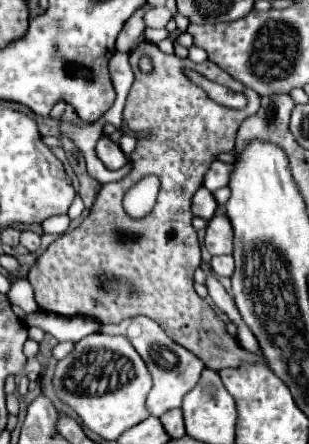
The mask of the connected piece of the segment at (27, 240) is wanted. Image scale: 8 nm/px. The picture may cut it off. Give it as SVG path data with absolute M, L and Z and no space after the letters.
M21 232L21 244L29 250L29 252L35 252L41 244L41 238L35 234L35 232Z

